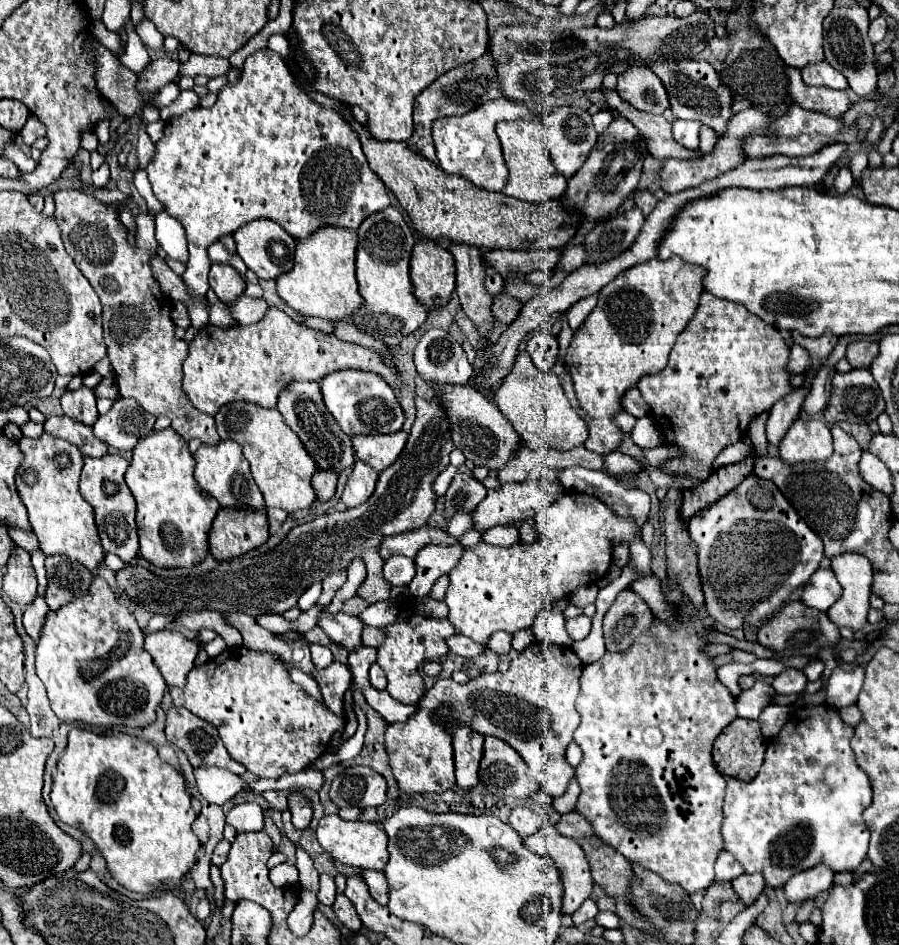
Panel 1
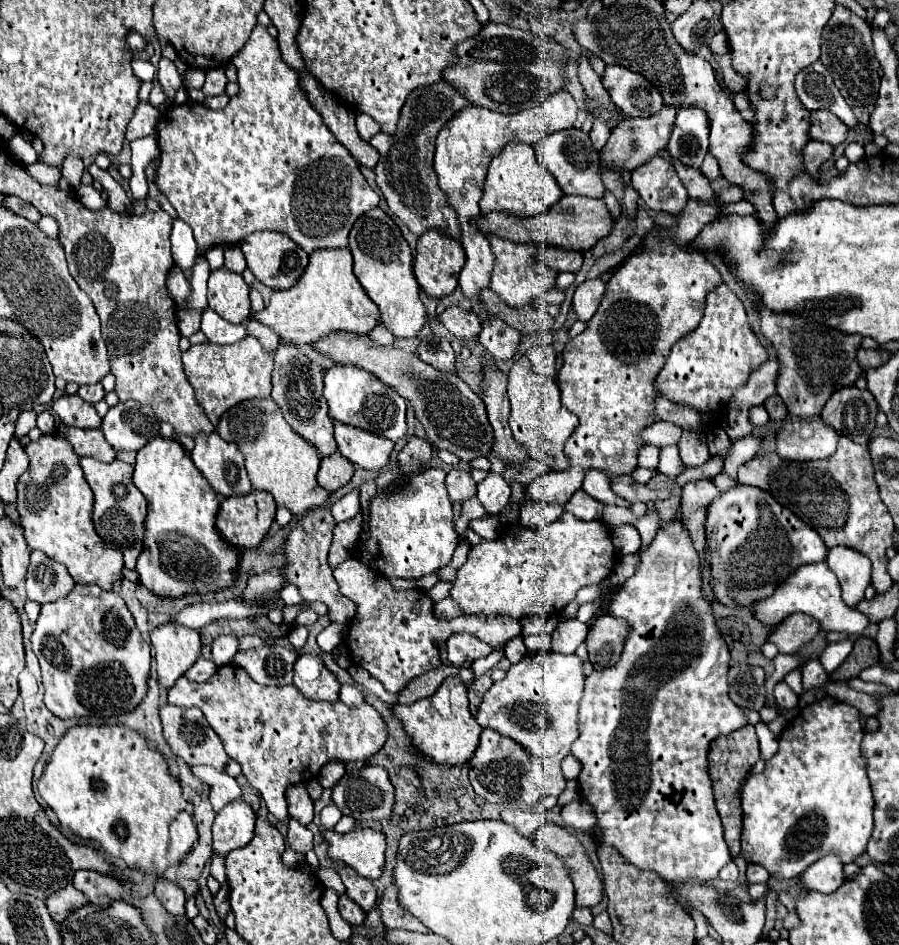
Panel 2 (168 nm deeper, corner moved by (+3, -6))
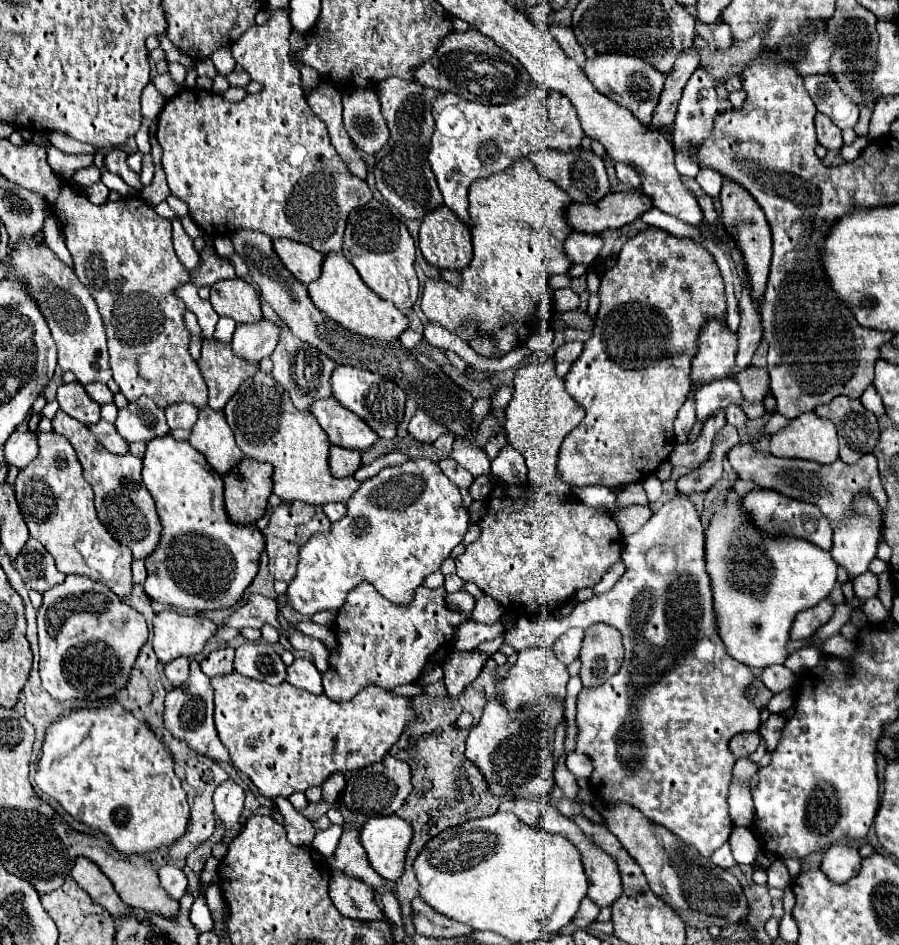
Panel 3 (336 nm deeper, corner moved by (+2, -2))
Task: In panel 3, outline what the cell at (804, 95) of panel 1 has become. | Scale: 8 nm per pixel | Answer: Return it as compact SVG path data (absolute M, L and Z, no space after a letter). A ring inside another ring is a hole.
M818 113L816 119L816 133L818 133L818 143L824 145L826 149L840 149L842 147L842 131L824 117L824 113Z

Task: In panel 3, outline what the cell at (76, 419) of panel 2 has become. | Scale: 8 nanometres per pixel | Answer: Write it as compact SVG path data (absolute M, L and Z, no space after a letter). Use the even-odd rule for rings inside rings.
M80 383L60 385L58 387L58 403L64 413L74 417L76 421L88 425L100 421L100 405L92 401Z

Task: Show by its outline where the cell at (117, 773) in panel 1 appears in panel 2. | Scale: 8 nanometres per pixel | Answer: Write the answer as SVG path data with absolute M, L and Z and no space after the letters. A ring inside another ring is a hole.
M75 725L69 727L53 749L45 771L37 783L43 801L55 811L63 829L71 829L81 839L99 841L113 857L145 873L161 875L169 865L177 865L197 839L197 829L189 813L189 803L181 795L179 781L169 775L163 755L153 749L143 735L121 725Z

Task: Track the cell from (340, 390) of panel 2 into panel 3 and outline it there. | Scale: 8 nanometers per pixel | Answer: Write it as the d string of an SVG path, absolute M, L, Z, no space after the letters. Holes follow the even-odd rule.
M338 365L332 371L332 395L340 405L356 413L364 423L368 423L382 439L396 437L396 429L404 415L404 403L406 403L406 393L396 383L382 379L372 371L364 371L350 365Z

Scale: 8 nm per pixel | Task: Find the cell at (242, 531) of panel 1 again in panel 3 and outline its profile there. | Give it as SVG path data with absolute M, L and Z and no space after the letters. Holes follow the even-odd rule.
M242 459L240 465L236 465L228 473L228 477L224 477L226 513L236 525L254 525L260 517L264 517L270 495L272 495L272 465L268 463Z

